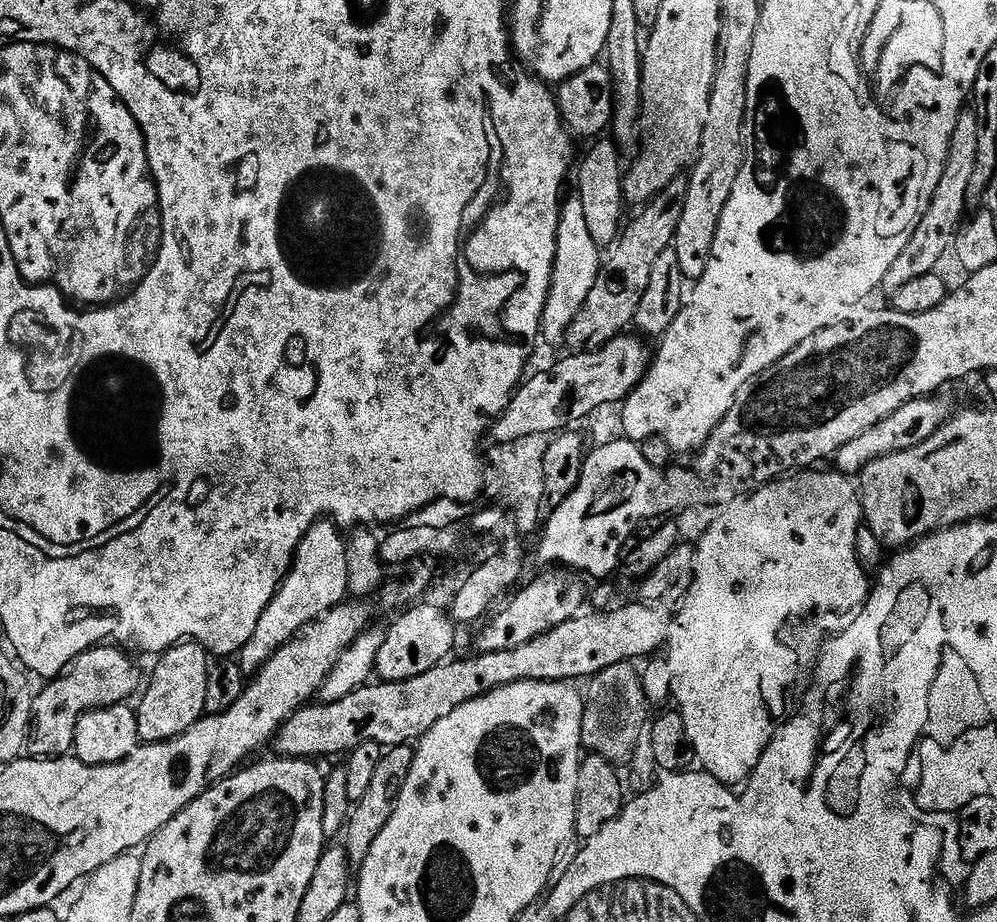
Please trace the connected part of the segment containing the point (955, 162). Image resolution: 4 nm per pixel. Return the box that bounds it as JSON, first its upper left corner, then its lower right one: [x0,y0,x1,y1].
[882,111,976,294]

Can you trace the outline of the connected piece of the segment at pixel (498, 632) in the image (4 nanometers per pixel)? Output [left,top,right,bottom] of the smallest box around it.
[476,570,586,653]

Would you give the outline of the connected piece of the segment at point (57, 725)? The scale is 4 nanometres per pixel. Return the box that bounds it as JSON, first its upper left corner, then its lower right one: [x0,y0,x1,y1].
[30,646,142,758]

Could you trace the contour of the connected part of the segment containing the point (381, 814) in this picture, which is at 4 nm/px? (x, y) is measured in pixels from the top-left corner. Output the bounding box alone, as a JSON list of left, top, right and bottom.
[342,744,413,866]

